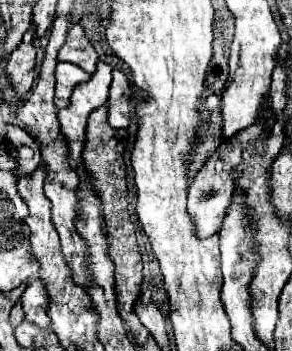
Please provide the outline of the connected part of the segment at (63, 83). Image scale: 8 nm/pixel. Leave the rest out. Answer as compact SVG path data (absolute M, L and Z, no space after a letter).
M59 63L57 69L55 69L55 79L57 79L57 85L55 85L55 107L57 109L67 107L73 89L81 81L87 81L87 77L89 75L81 67L77 67L73 63Z

